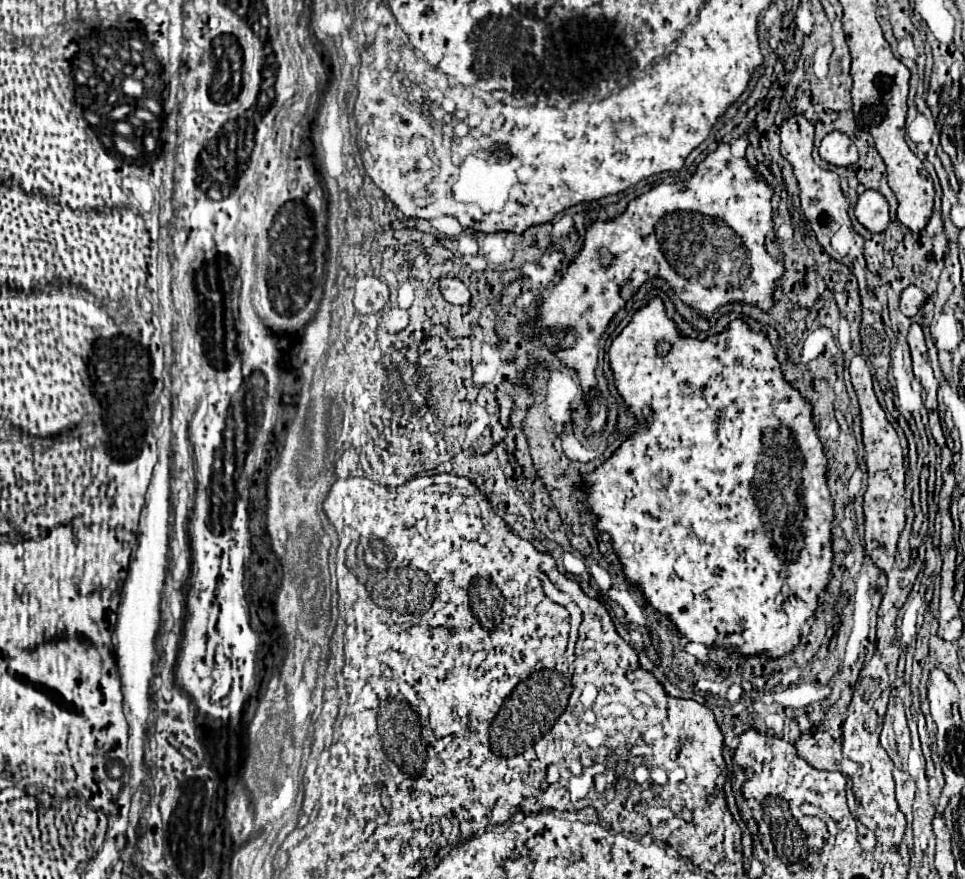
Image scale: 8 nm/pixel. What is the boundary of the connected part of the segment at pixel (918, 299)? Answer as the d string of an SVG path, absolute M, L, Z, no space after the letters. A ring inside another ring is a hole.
M909 286L909 288L905 288L903 290L903 294L901 294L901 302L899 302L899 308L901 308L901 312L905 314L905 316L915 316L917 312L919 312L919 308L925 304L925 294L923 294L923 290L919 290L917 286Z

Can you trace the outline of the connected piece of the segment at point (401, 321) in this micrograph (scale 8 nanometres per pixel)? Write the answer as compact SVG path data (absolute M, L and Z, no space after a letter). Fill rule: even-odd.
M391 308L391 310L383 312L383 316L381 316L381 326L385 326L387 332L399 332L407 324L409 324L409 316L401 308Z

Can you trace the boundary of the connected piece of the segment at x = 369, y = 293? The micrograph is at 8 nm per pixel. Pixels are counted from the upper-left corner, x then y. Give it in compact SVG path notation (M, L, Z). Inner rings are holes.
M363 276L355 282L355 308L359 314L379 312L389 302L387 284L375 276Z

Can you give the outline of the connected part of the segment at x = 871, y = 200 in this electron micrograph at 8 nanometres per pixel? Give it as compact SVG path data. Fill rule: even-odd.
M865 190L855 204L857 220L869 232L883 232L889 224L889 202L877 190Z

